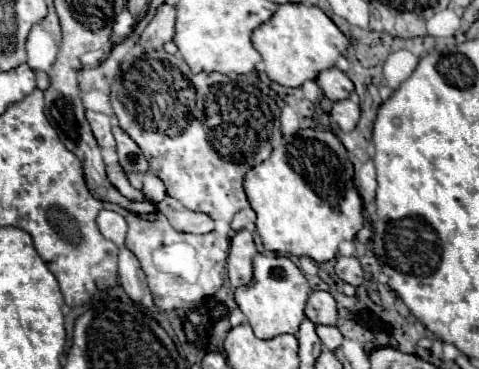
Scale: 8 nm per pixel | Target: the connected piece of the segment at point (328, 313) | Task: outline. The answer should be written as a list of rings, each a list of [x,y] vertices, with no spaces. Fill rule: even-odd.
[[[310,291],[306,301],[306,317],[312,323],[336,325],[336,301],[328,291]]]

